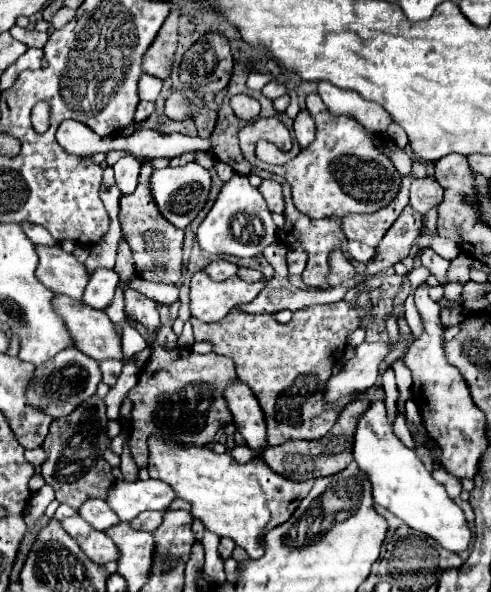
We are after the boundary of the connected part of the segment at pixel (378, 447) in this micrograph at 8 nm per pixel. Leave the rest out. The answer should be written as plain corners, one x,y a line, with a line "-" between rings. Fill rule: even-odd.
378,400
360,414
356,422
352,454
360,472
366,474
372,484
372,498
376,504
390,510
414,530
432,536
450,552
462,552
468,548
472,534
468,530
464,512
448,498
444,486
432,478
430,470
416,456
416,452
404,446
404,442
392,432
384,402

